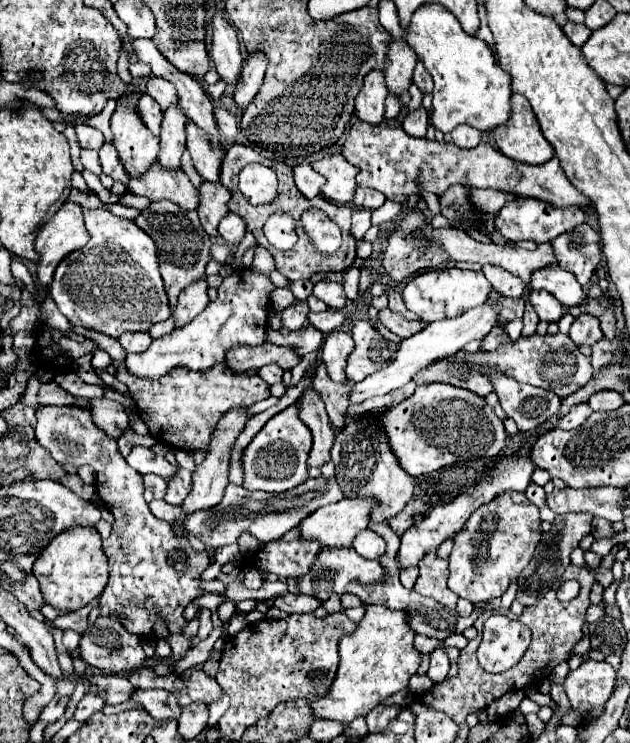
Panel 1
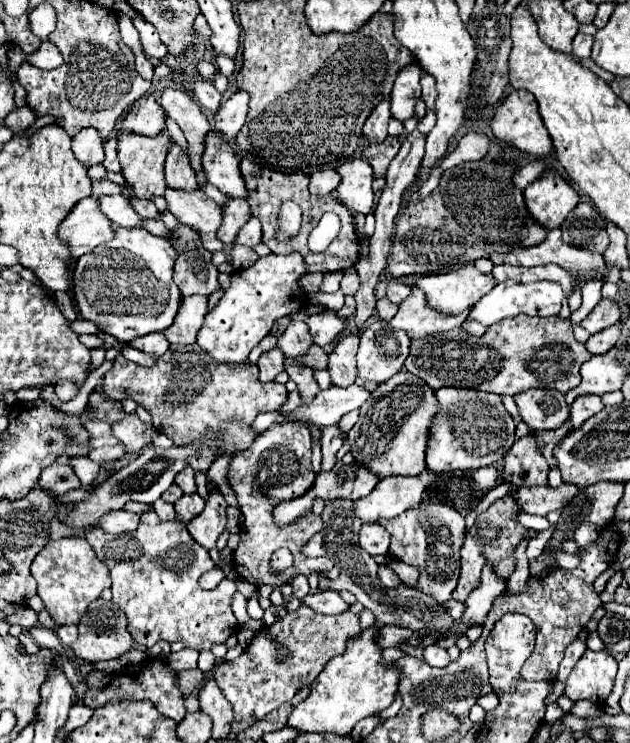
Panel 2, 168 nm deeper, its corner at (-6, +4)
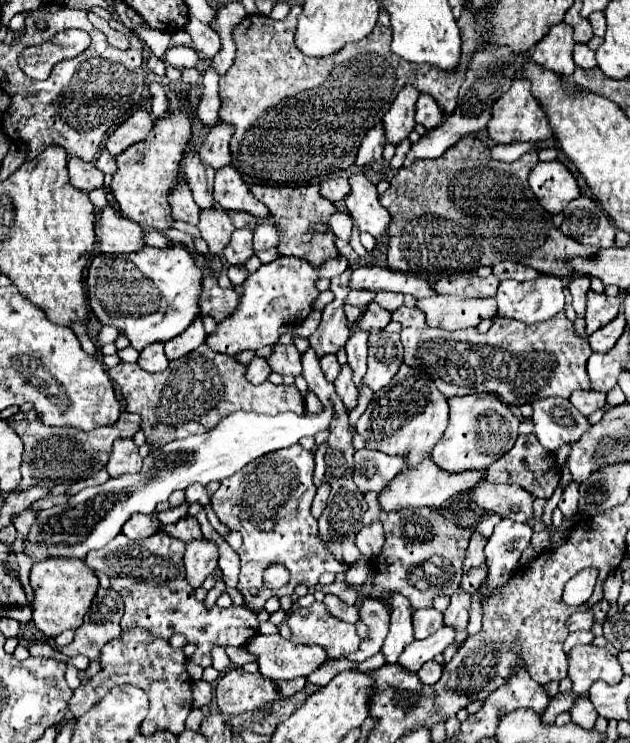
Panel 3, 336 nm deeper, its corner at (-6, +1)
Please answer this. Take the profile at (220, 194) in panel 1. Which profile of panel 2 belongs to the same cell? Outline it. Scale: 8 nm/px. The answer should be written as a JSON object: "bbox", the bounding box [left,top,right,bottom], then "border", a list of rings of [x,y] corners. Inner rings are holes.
{"bbox":[217,199,251,245],"border":[[[229,199],[229,203],[223,207],[223,225],[217,231],[219,241],[231,245],[237,237],[237,231],[249,221],[251,209],[245,199]]]}

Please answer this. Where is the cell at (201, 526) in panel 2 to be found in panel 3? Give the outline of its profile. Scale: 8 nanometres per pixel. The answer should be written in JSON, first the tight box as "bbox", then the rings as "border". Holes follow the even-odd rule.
{"bbox":[185,538,219,590],"border":[[[199,538],[199,540],[193,540],[187,544],[185,570],[187,570],[189,584],[195,590],[203,584],[203,580],[207,576],[213,574],[213,570],[217,568],[217,560],[219,560],[219,548],[217,548],[215,540]]]}

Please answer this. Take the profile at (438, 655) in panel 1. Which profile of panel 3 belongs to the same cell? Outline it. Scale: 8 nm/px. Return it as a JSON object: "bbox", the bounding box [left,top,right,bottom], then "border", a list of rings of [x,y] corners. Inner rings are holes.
{"bbox":[417,660,443,684],"border":[[[429,660],[429,662],[425,662],[425,666],[421,666],[417,676],[425,684],[435,684],[441,678],[441,672],[443,672],[443,666],[439,662],[435,662],[435,660]]]}

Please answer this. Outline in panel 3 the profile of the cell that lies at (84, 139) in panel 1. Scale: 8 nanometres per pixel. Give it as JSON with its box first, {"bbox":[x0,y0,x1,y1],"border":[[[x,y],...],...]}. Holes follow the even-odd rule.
{"bbox":[69,156,103,192],"border":[[[77,156],[69,158],[69,178],[73,180],[73,186],[87,192],[103,186],[103,172],[93,162],[85,162]]]}

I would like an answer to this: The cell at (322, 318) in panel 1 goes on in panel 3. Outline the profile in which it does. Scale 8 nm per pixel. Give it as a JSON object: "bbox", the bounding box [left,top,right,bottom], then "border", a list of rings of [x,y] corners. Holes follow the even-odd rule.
{"bbox":[349,292,375,306],"border":[[[351,292],[349,294],[349,304],[351,306],[367,306],[369,302],[373,302],[375,298],[375,292]]]}

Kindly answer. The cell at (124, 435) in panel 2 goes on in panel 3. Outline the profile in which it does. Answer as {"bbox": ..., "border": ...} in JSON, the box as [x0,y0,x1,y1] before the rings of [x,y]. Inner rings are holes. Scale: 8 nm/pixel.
{"bbox":[107,438,141,476],"border":[[[119,438],[113,444],[113,452],[107,464],[109,476],[125,474],[125,472],[135,472],[141,468],[141,456],[139,456],[139,446],[131,438]]]}

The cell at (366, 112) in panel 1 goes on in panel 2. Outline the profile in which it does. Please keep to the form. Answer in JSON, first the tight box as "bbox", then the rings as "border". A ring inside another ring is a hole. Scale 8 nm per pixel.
{"bbox":[363,99,391,143],"border":[[[389,99],[381,101],[373,113],[369,115],[369,119],[363,125],[363,137],[367,143],[383,143],[387,137],[387,123],[391,119],[391,111],[389,111]]]}

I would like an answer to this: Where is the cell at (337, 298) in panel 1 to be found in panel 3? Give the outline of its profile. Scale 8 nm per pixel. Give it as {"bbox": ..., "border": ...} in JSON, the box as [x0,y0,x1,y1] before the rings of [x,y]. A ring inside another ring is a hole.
{"bbox":[349,266,435,298],"border":[[[355,266],[349,278],[351,290],[391,290],[411,294],[413,298],[427,298],[435,294],[425,280],[419,280],[413,274],[401,274],[385,266]]]}

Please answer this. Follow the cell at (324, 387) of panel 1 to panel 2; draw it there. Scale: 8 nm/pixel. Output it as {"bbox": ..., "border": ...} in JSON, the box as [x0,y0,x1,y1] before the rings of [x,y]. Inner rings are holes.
{"bbox":[321,427,343,471],"border":[[[325,427],[321,433],[321,451],[323,451],[323,461],[321,461],[321,471],[331,471],[337,463],[335,453],[341,449],[343,445],[343,437],[339,433],[339,427]]]}

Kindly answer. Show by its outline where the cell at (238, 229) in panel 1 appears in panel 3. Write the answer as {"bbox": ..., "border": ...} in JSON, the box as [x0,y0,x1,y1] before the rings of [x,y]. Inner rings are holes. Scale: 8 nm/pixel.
{"bbox":[253,224,277,252],"border":[[[257,224],[255,226],[255,234],[253,234],[253,250],[261,252],[261,250],[269,250],[273,246],[277,246],[277,228],[273,224]]]}

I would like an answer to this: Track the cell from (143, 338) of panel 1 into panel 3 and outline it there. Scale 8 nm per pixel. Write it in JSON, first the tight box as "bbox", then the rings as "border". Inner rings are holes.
{"bbox":[137,344,167,372],"border":[[[149,344],[145,350],[139,352],[139,360],[137,364],[143,368],[143,370],[149,370],[149,372],[159,372],[159,370],[165,370],[167,368],[167,356],[163,352],[163,344]]]}

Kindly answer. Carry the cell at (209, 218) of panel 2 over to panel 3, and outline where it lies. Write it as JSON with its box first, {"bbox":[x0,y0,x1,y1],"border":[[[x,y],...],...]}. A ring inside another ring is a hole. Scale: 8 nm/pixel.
{"bbox":[197,208,235,256],"border":[[[207,208],[207,210],[201,210],[197,228],[201,232],[201,238],[207,242],[209,252],[213,256],[219,256],[221,250],[225,248],[225,242],[229,242],[229,234],[233,232],[235,226],[231,224],[229,216],[223,210]]]}

